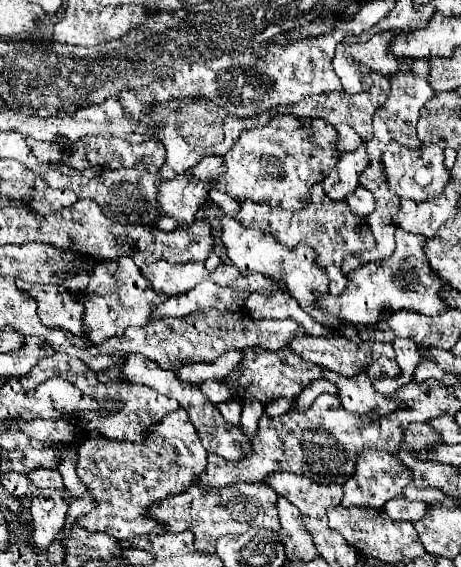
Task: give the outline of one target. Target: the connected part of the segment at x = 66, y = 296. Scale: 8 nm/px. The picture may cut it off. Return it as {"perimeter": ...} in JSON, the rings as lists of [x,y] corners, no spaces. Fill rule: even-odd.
{"perimeter":[[[17,280],[17,286],[37,300],[43,326],[63,328],[75,336],[83,336],[83,304],[65,286],[29,284],[21,280]]]}

